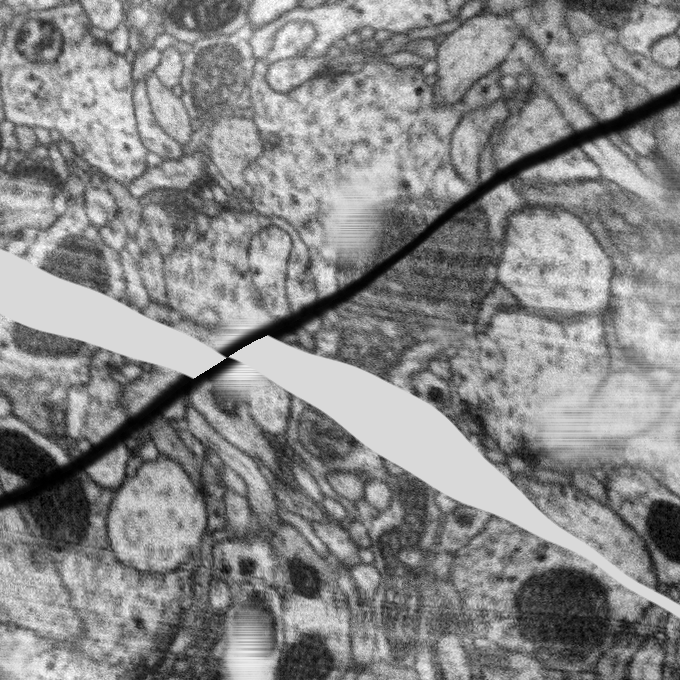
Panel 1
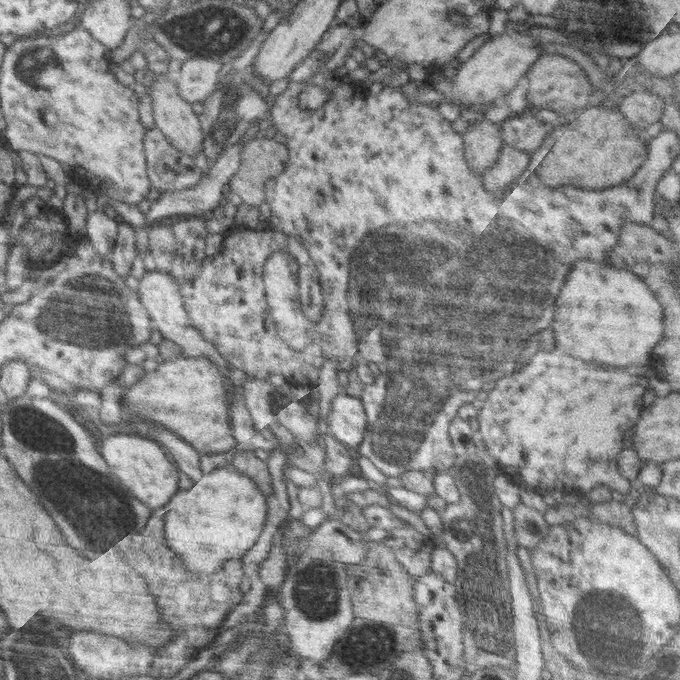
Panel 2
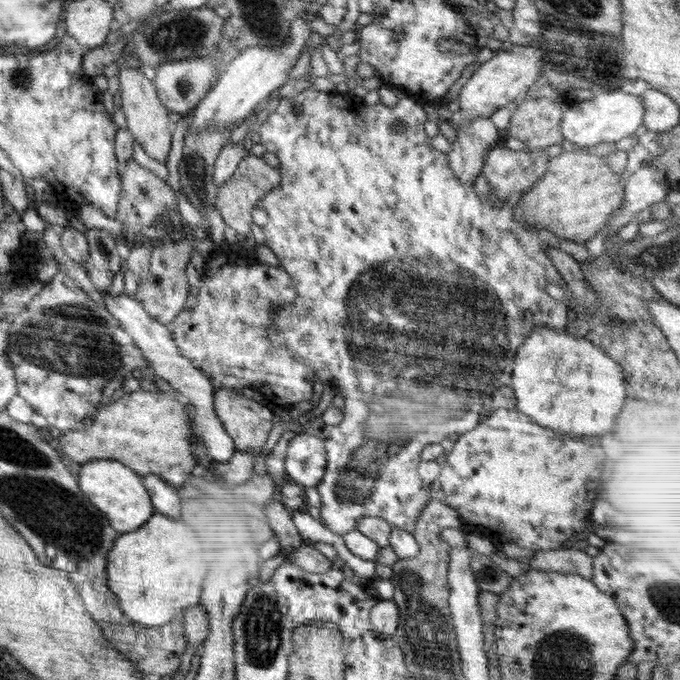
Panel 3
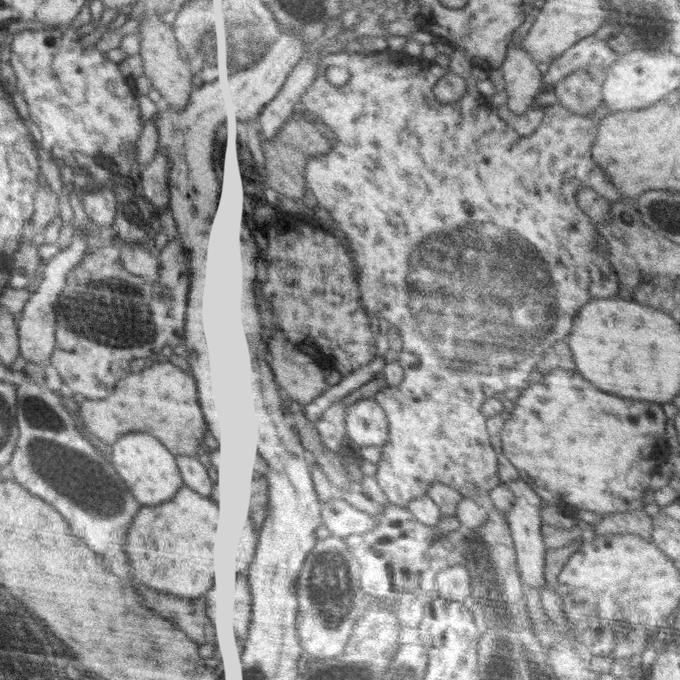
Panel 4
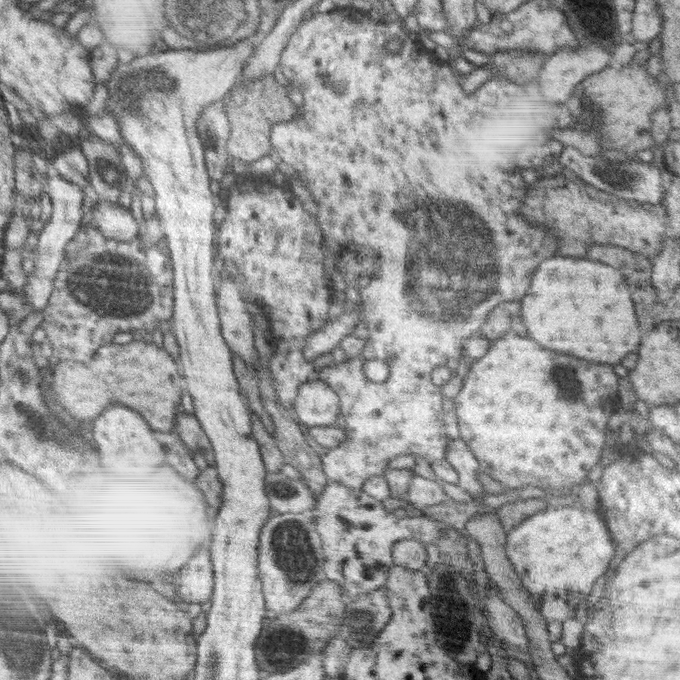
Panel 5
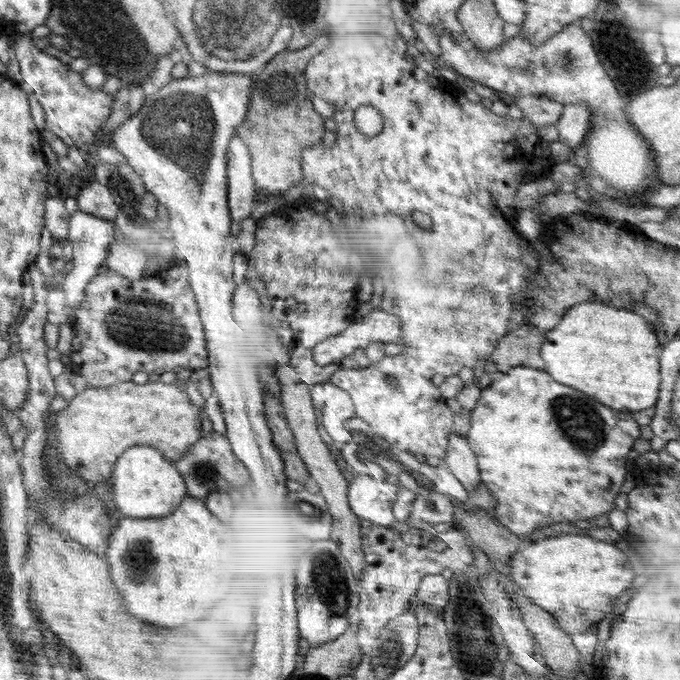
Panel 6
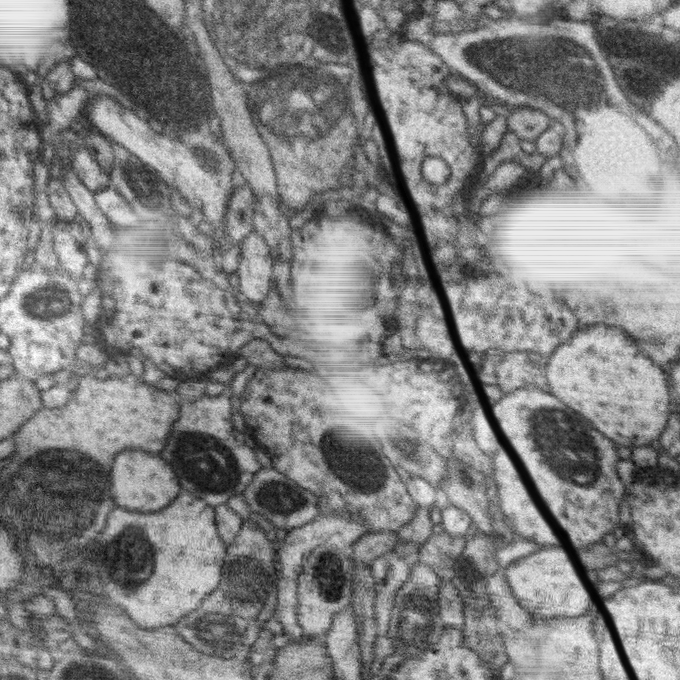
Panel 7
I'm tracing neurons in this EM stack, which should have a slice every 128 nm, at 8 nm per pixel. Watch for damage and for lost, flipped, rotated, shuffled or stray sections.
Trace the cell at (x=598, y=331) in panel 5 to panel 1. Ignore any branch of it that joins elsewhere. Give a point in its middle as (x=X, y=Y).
(x=551, y=264)

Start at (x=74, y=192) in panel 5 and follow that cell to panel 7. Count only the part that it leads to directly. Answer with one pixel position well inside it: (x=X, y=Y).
(x=110, y=202)

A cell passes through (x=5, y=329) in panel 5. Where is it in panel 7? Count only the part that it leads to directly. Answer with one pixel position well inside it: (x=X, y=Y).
(x=17, y=400)

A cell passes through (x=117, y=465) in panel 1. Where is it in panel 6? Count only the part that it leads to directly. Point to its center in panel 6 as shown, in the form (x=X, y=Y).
(x=144, y=484)

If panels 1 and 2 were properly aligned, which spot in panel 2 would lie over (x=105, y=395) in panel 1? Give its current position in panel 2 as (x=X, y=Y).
(x=134, y=380)

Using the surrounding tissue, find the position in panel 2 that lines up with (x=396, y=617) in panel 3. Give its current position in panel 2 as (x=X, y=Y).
(x=453, y=568)

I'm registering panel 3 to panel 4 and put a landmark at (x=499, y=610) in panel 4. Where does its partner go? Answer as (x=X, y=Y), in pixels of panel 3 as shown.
(x=430, y=650)

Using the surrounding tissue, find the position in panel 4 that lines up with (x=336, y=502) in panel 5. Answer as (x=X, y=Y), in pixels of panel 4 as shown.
(x=383, y=525)

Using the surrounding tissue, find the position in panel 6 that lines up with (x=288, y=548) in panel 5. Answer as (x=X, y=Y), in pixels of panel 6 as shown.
(x=323, y=579)

